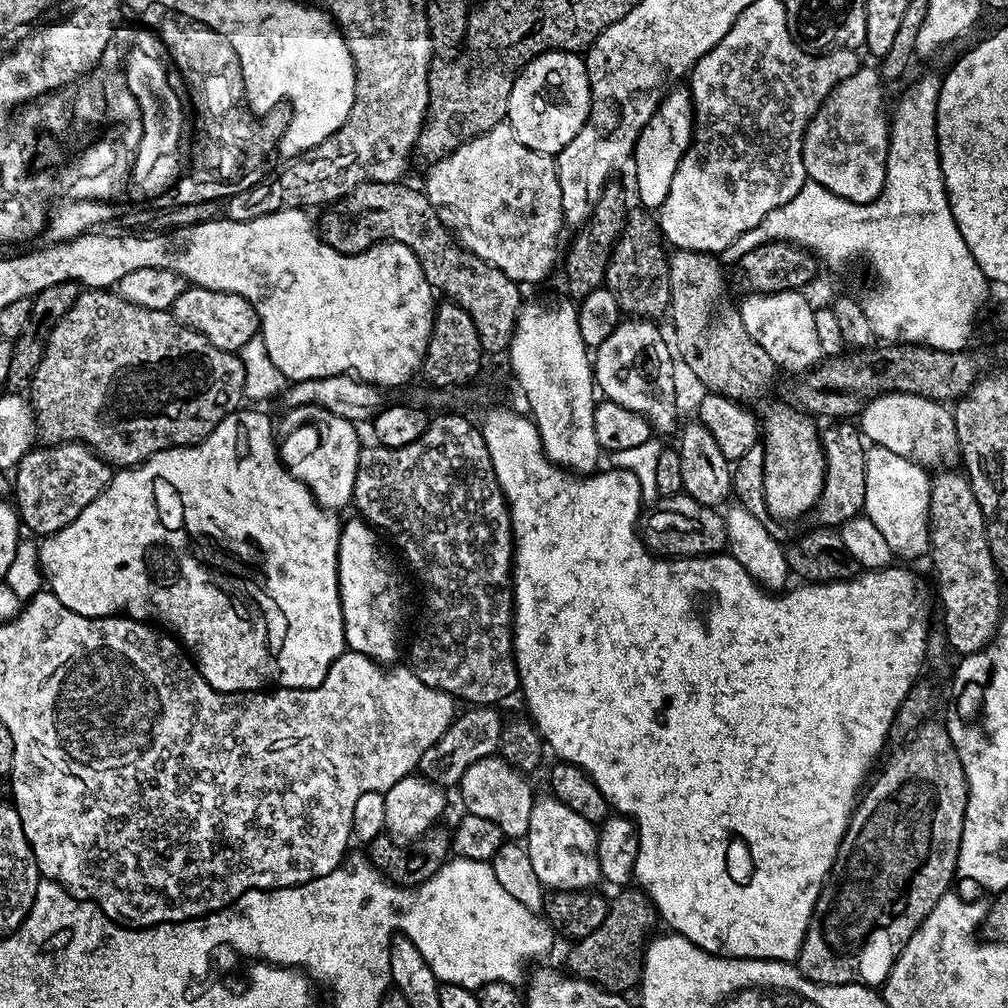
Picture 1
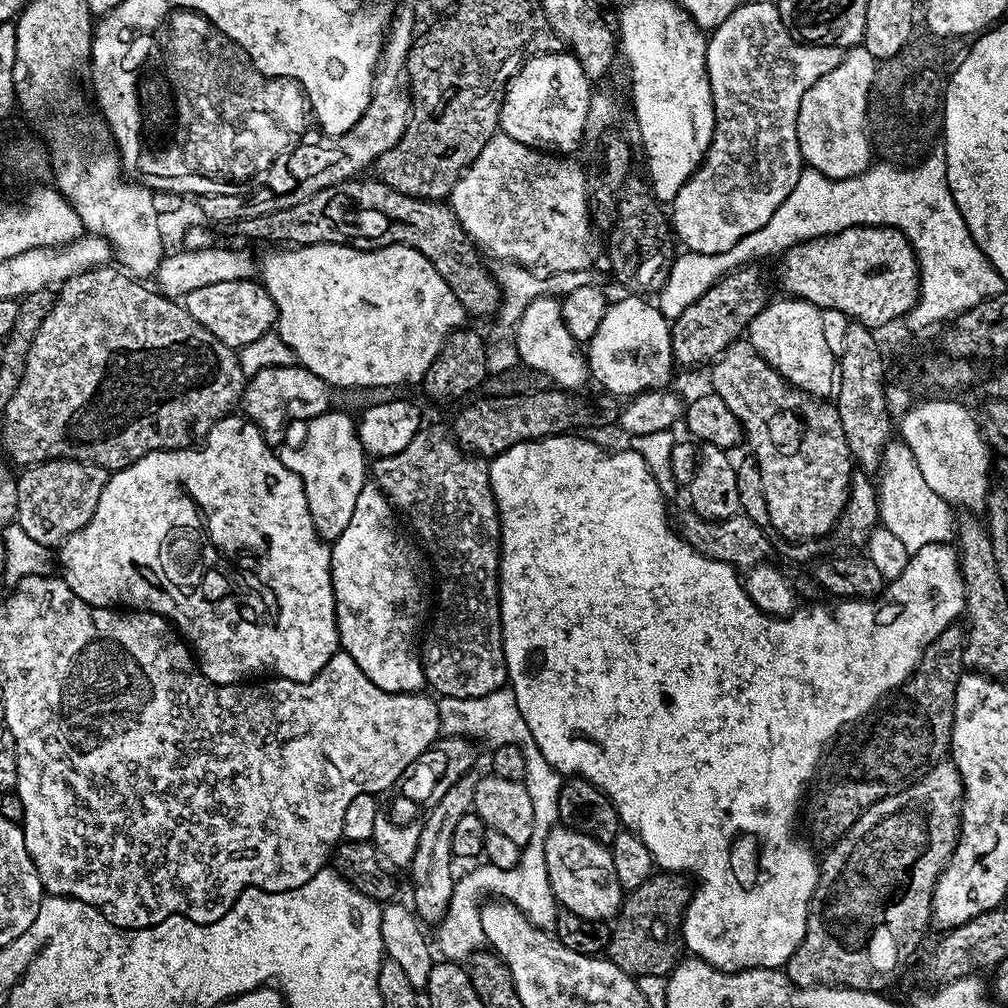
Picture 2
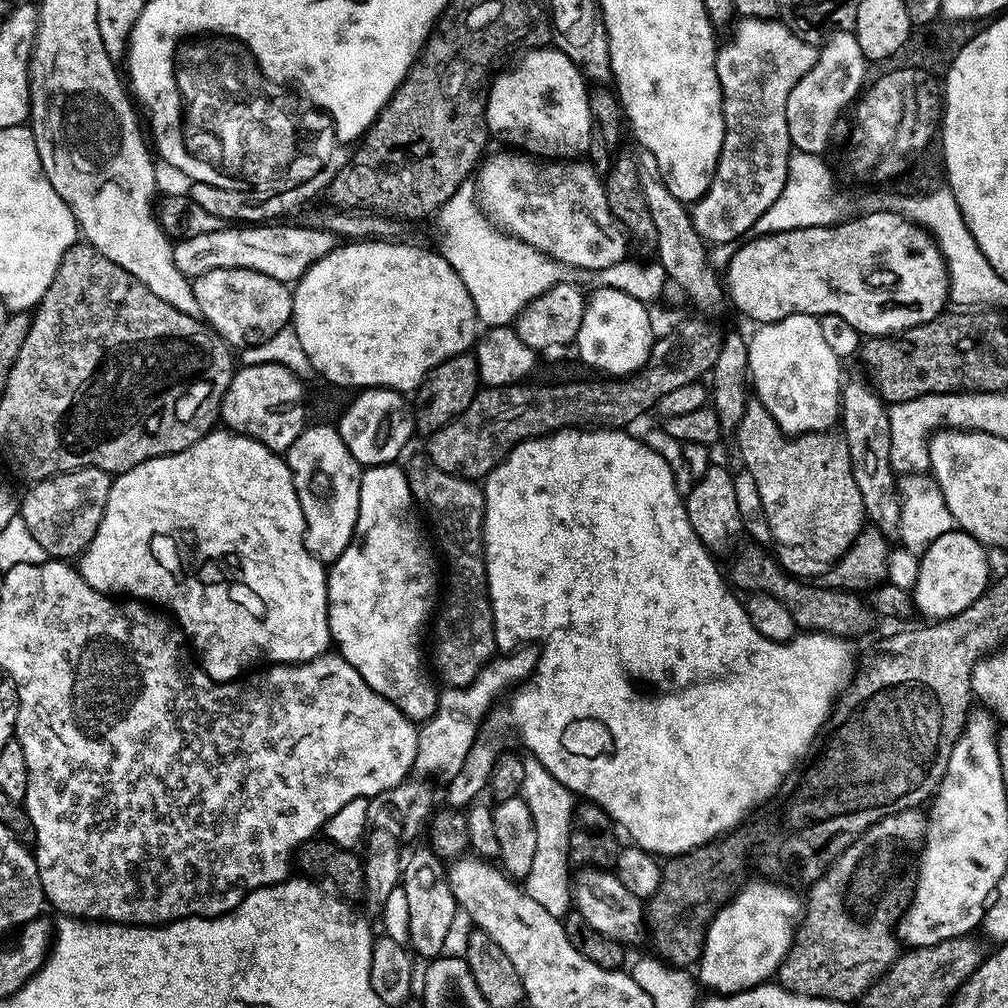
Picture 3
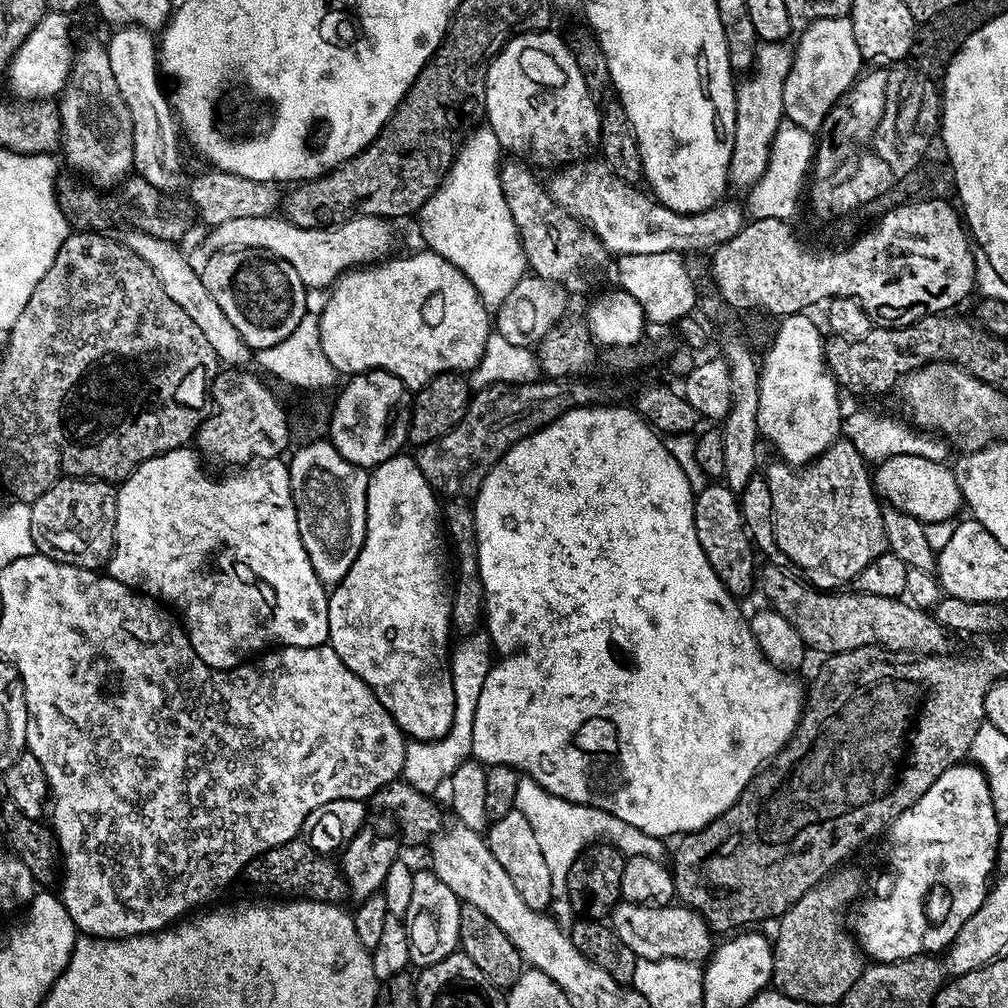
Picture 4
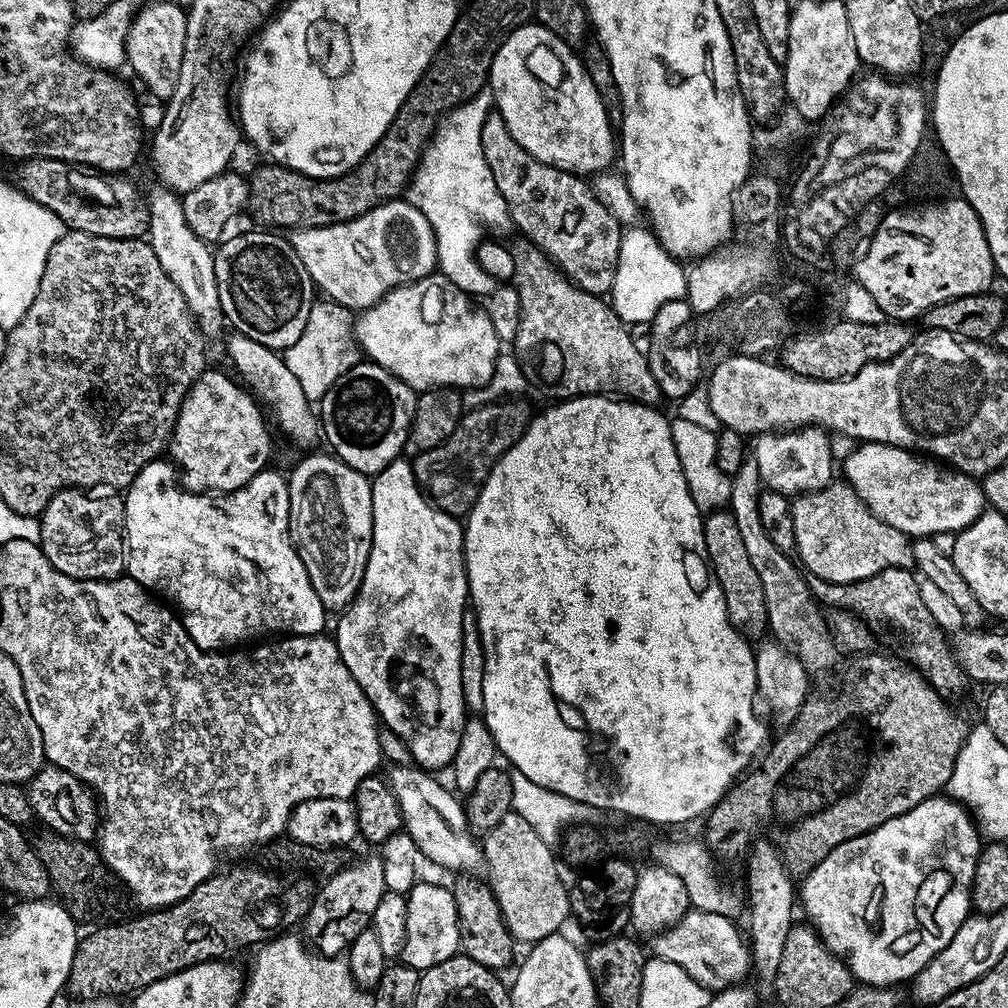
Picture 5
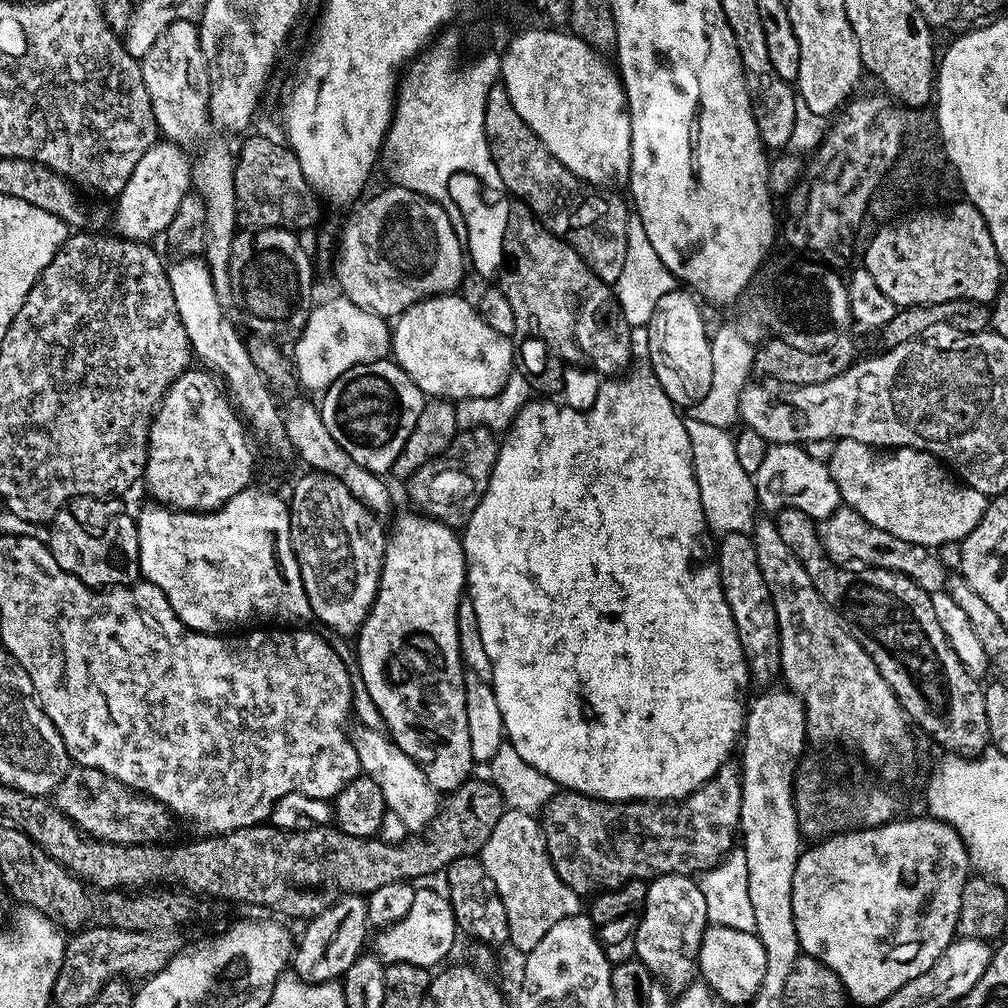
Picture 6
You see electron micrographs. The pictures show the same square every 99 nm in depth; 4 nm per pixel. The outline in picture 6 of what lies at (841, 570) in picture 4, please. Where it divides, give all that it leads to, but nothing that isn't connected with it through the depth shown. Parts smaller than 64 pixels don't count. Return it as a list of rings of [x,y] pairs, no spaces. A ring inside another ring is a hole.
[[[847,506],[837,508],[833,516],[828,516],[822,521],[819,534],[820,539],[824,541],[826,554],[836,564],[885,568],[908,576],[921,590],[929,594],[945,591],[946,569],[940,564],[933,549],[924,548],[914,542],[906,542],[902,538],[894,538],[894,534],[886,534],[886,530],[878,530],[878,526],[870,526],[866,518],[862,518],[862,514],[858,514],[853,508]]]

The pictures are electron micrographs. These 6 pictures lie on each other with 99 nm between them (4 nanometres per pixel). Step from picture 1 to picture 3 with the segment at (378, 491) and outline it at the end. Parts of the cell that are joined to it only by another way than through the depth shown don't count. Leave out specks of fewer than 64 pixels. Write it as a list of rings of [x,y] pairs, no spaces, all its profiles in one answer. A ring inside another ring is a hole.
[[[421,458],[421,460],[416,460],[412,464],[412,468],[407,469],[408,481],[412,487],[412,495],[417,503],[417,505],[423,506],[424,504],[428,507],[428,516],[432,519],[432,528],[436,531],[436,536],[440,539],[440,548],[444,551],[444,556],[448,559],[448,564],[452,569],[449,570],[448,576],[452,581],[448,584],[448,593],[443,593],[442,603],[438,608],[438,615],[434,620],[434,628],[436,624],[436,641],[433,642],[432,648],[430,644],[430,656],[436,659],[436,668],[435,671],[438,673],[440,671],[439,679],[443,681],[445,685],[454,687],[454,688],[464,688],[470,682],[474,682],[474,678],[481,670],[484,669],[486,665],[493,660],[497,655],[498,649],[496,646],[496,635],[494,634],[494,618],[492,617],[492,599],[488,593],[488,579],[486,578],[486,562],[484,561],[484,490],[483,487],[477,481],[467,480],[465,476],[455,476],[454,474],[446,474],[441,470],[437,464],[432,463],[431,460],[427,458]]]

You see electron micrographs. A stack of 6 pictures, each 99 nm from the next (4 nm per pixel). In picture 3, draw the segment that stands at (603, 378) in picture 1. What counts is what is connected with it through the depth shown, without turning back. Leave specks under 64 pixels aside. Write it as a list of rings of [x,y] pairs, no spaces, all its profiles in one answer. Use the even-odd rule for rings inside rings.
[[[593,288],[584,305],[582,326],[578,326],[574,348],[590,367],[600,371],[597,373],[623,378],[639,372],[648,363],[654,343],[652,316],[648,312],[651,312],[649,305],[630,298],[630,294],[622,290]]]

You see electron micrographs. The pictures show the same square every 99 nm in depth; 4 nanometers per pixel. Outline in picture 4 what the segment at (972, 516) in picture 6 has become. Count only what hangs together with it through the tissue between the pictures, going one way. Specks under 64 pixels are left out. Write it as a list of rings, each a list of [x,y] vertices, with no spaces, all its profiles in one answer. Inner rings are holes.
[[[892,456],[879,461],[874,468],[874,487],[885,505],[923,520],[925,525],[952,520],[964,504],[955,471],[947,463],[921,456]]]

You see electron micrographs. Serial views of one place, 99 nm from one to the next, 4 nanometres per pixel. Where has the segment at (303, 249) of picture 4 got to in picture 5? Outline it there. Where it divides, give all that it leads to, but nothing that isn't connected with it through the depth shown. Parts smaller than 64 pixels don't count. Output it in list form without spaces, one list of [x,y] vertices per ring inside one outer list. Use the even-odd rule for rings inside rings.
[[[407,198],[387,200],[374,206],[374,210],[355,216],[350,222],[293,231],[290,239],[313,285],[319,291],[321,288],[327,299],[349,310],[372,308],[390,290],[431,276],[438,268],[434,230],[430,222],[426,222],[426,214],[422,214],[422,210],[415,208]]]

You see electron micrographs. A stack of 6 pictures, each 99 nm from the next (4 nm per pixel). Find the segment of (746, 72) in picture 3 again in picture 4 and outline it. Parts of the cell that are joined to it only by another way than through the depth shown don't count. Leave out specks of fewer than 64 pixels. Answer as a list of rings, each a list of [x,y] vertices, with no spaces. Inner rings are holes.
[[[761,43],[756,49],[756,60],[750,71],[736,85],[734,150],[728,167],[728,179],[733,189],[751,190],[766,170],[772,139],[785,119],[782,90],[786,82],[786,74],[790,74],[792,54],[793,49],[787,43]]]

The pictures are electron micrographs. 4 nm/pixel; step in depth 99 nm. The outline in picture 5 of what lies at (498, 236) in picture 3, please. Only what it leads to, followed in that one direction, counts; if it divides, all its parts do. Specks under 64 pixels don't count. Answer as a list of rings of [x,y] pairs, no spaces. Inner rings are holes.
[[[485,90],[447,113],[432,133],[406,189],[408,201],[426,214],[426,222],[434,230],[439,275],[473,298],[487,297],[494,287],[494,279],[477,260],[477,249],[486,236],[484,224],[500,228],[510,220],[506,202],[482,154],[482,122],[493,108],[492,93]]]

